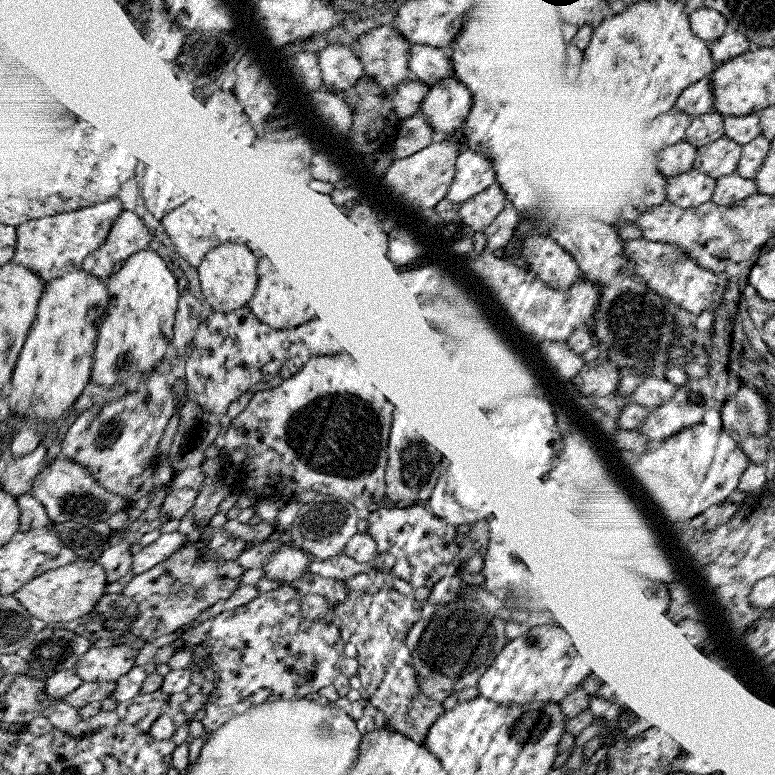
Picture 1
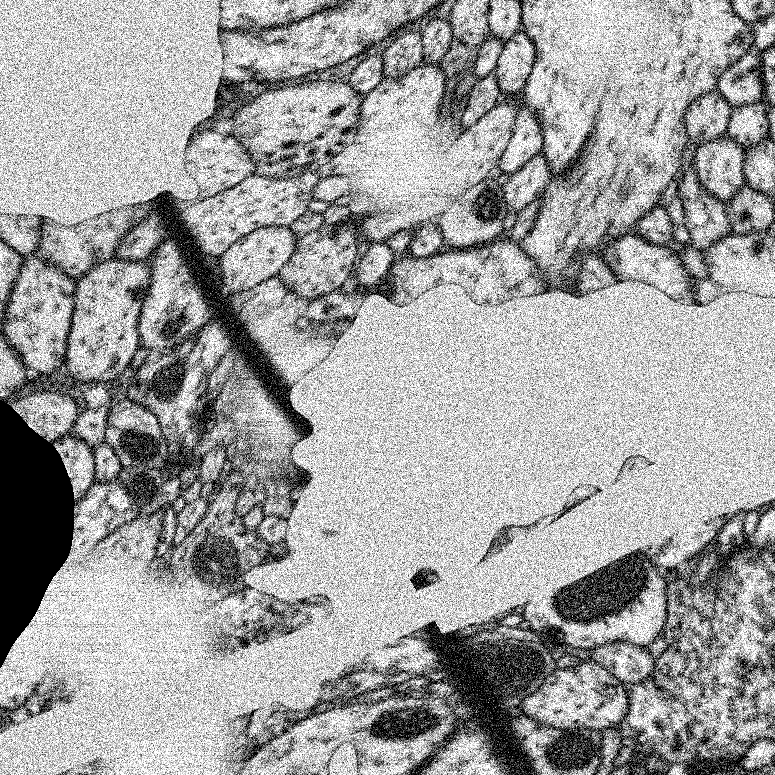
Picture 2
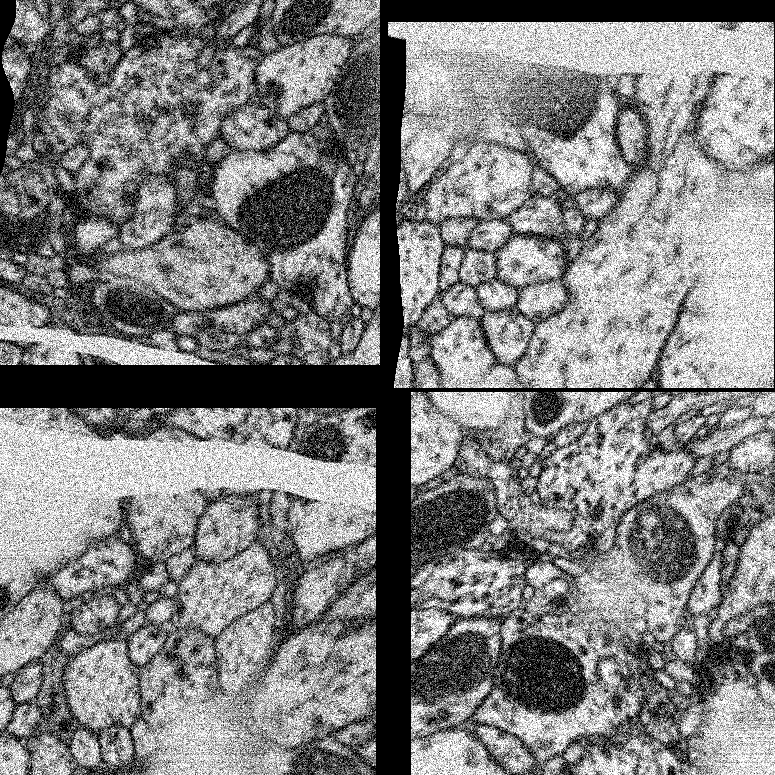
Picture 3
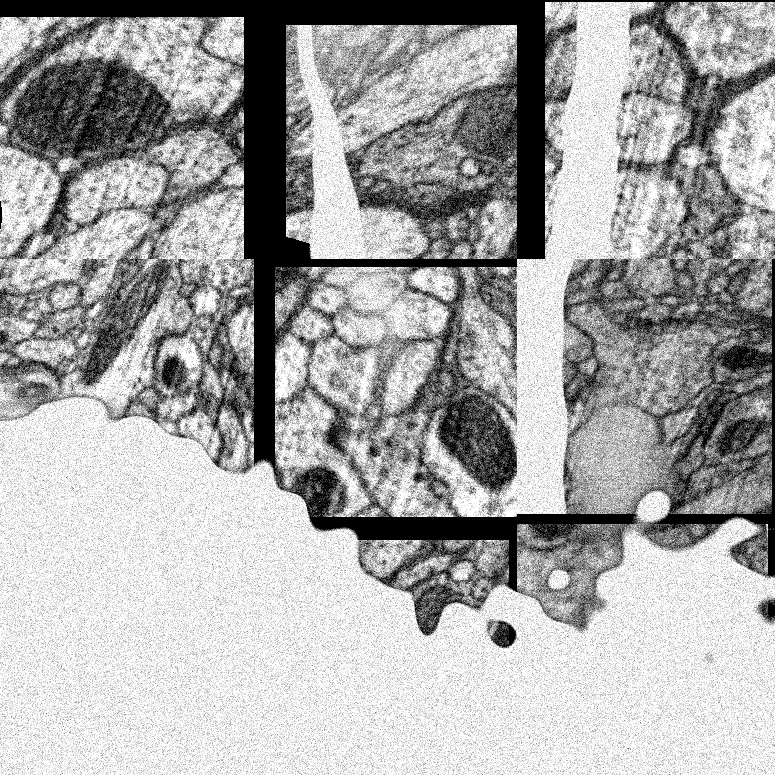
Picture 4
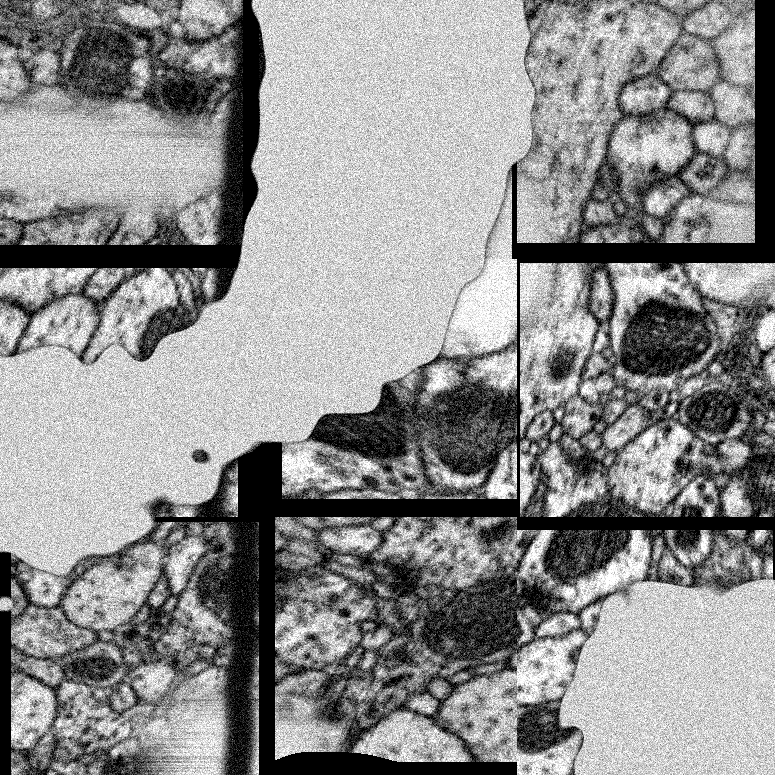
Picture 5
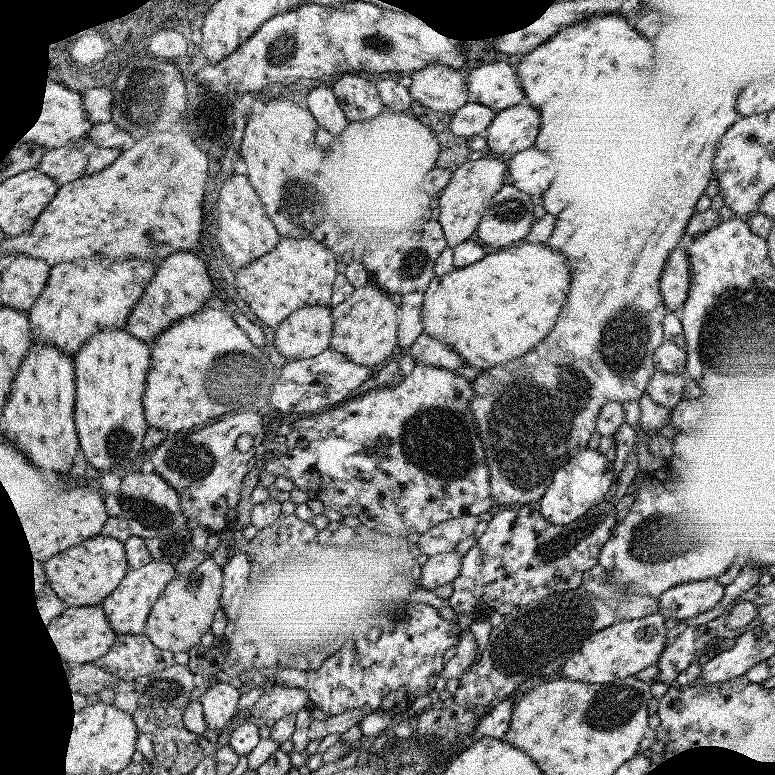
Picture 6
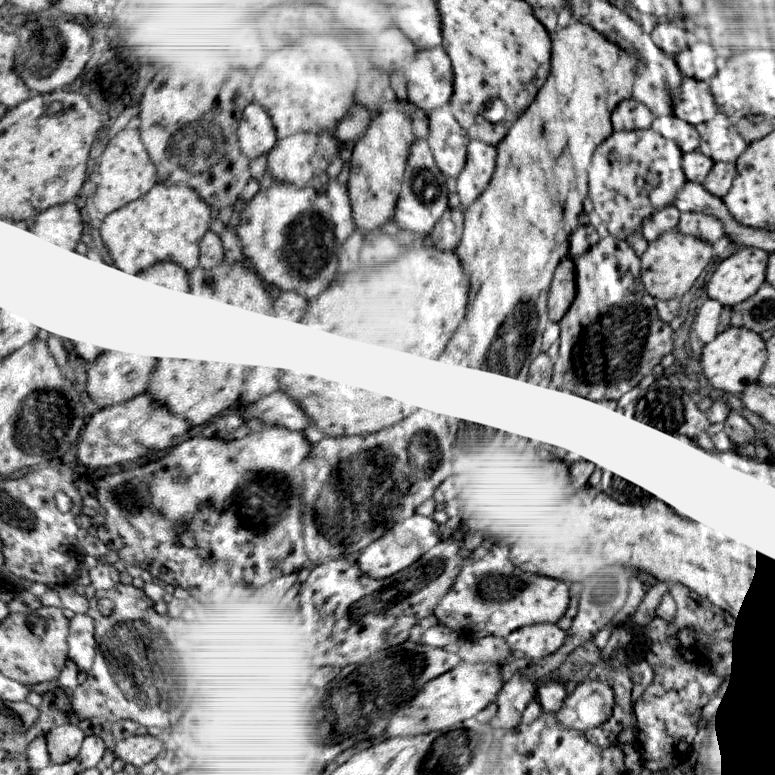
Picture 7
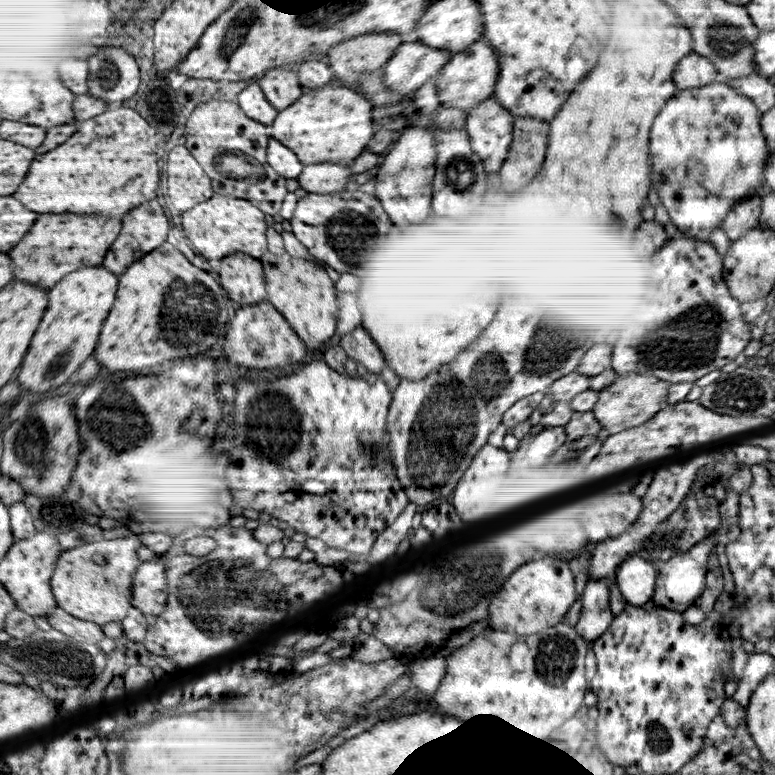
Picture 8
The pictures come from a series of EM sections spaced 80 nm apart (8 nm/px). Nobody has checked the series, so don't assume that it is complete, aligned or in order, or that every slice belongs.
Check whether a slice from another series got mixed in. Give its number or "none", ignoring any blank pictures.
4

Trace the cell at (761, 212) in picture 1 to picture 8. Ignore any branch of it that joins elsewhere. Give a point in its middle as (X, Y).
(752, 266)

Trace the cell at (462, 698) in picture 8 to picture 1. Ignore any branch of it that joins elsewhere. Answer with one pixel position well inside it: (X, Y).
(492, 755)

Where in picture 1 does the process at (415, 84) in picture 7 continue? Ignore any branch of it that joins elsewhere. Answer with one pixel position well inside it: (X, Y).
(450, 105)

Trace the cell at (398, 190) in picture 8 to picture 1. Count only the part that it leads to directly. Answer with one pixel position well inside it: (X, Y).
(417, 184)

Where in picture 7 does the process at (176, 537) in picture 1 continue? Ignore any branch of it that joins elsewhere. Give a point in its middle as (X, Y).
(82, 648)

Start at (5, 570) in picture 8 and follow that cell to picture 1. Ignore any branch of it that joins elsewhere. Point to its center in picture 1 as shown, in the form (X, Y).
(39, 551)

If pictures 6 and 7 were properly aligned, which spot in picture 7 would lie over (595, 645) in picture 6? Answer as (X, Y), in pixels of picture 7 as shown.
(433, 691)

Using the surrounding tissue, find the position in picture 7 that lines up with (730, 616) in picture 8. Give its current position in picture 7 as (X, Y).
(631, 747)

